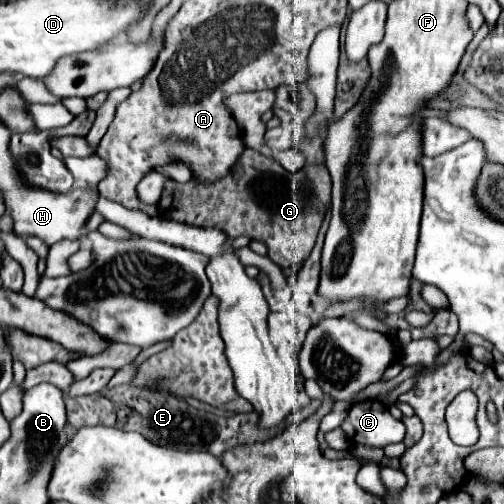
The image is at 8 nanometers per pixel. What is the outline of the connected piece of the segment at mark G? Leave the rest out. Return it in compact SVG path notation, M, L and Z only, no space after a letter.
M246 149L234 167L234 179L230 173L218 183L204 187L192 181L176 183L168 179L158 201L158 217L196 227L216 227L230 239L246 235L248 239L266 243L268 257L276 265L282 267L282 261L298 265L314 247L324 213L330 205L330 187L330 175L324 165L304 165L300 173L290 175L276 159Z

